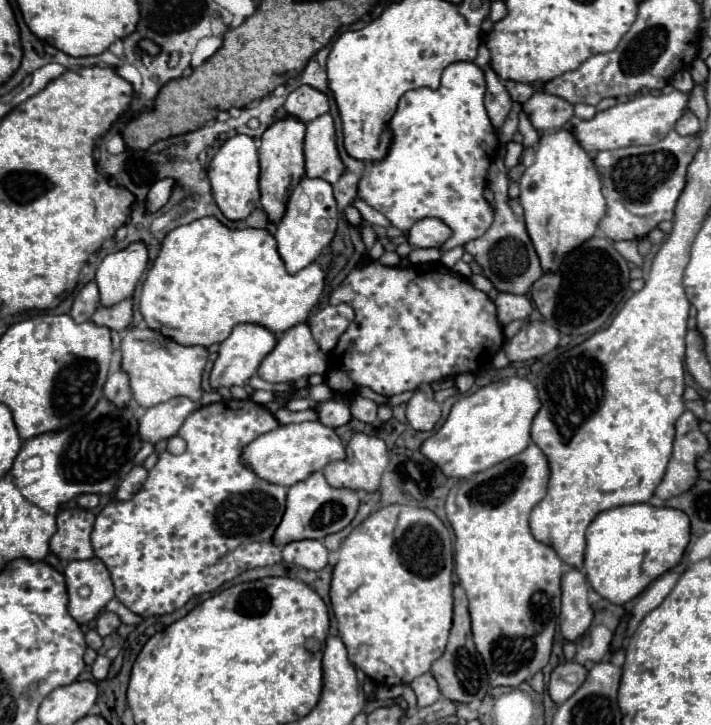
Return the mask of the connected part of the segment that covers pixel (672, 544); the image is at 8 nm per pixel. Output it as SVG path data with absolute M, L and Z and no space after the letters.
M630 504L598 514L586 530L584 568L596 594L612 604L636 598L652 580L674 568L690 540L690 522L682 510Z

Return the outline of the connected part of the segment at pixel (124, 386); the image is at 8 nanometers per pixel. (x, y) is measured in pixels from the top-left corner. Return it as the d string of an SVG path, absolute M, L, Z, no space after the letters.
M122 368L108 376L108 382L104 386L104 396L108 400L112 400L116 406L128 406L130 404L132 390L130 390L128 374Z

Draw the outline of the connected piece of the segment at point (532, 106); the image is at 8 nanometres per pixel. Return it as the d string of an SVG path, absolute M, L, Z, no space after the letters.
M534 92L522 104L522 110L538 132L560 130L560 126L566 126L574 114L574 106L570 102L548 92Z

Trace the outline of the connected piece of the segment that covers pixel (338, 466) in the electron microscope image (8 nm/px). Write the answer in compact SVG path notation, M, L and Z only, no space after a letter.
M354 432L350 442L346 444L346 460L330 462L322 472L330 486L334 488L352 488L352 490L366 490L376 492L380 486L380 476L388 466L388 450L382 438L370 436L364 432Z

